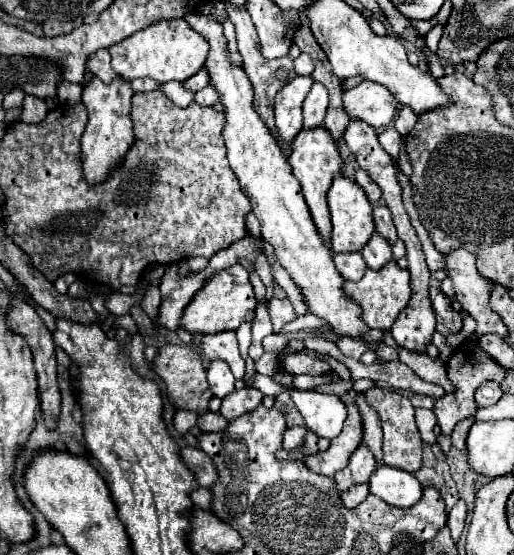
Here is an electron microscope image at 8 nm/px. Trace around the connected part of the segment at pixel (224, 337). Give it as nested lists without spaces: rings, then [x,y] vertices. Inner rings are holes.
[[[215,333],[215,335],[203,335],[201,337],[201,353],[209,359],[223,359],[235,379],[243,379],[245,375],[245,361],[239,355],[239,347],[237,347],[237,337],[235,333]]]

